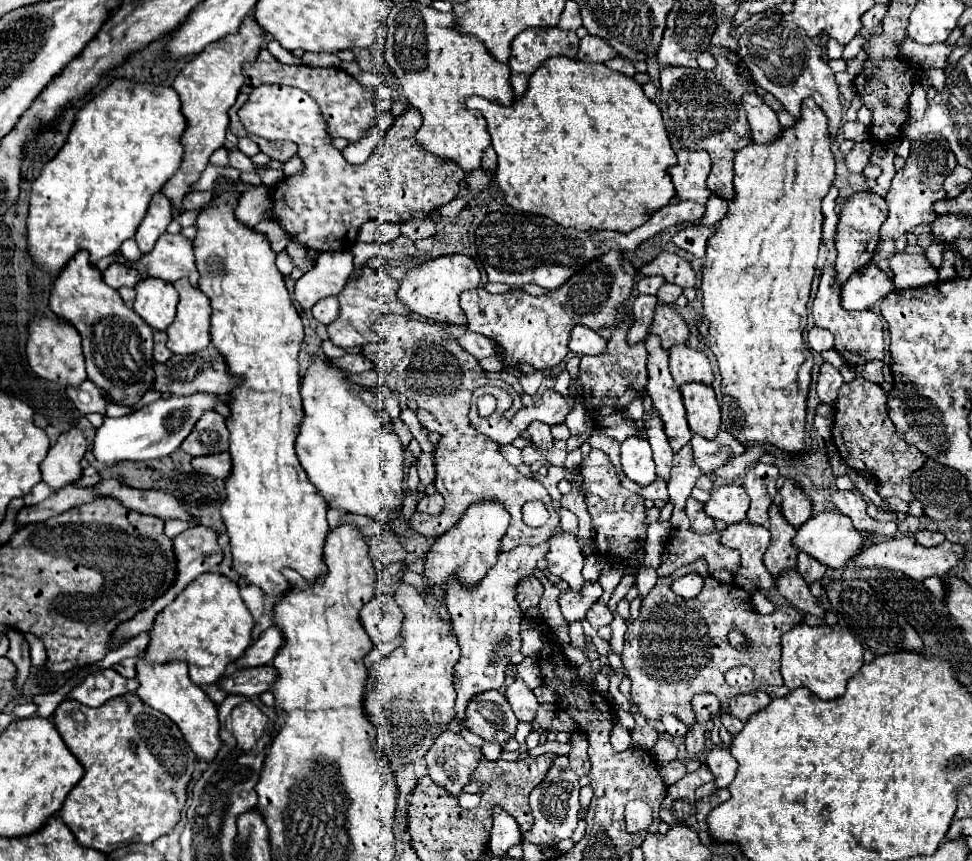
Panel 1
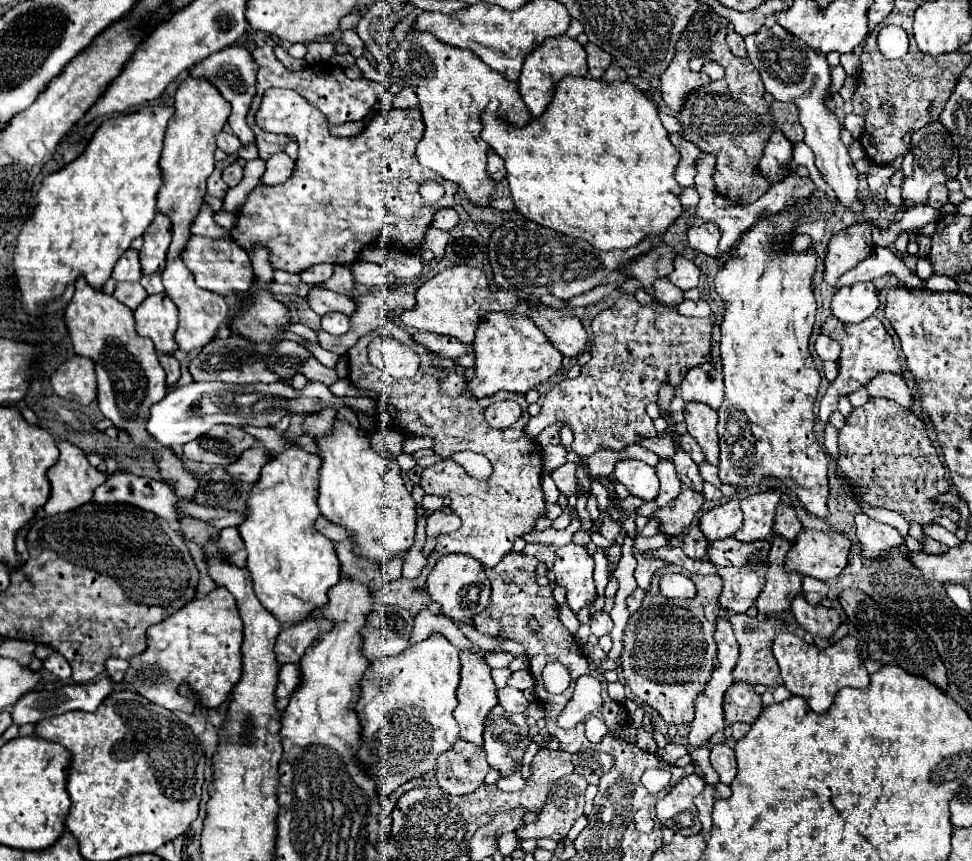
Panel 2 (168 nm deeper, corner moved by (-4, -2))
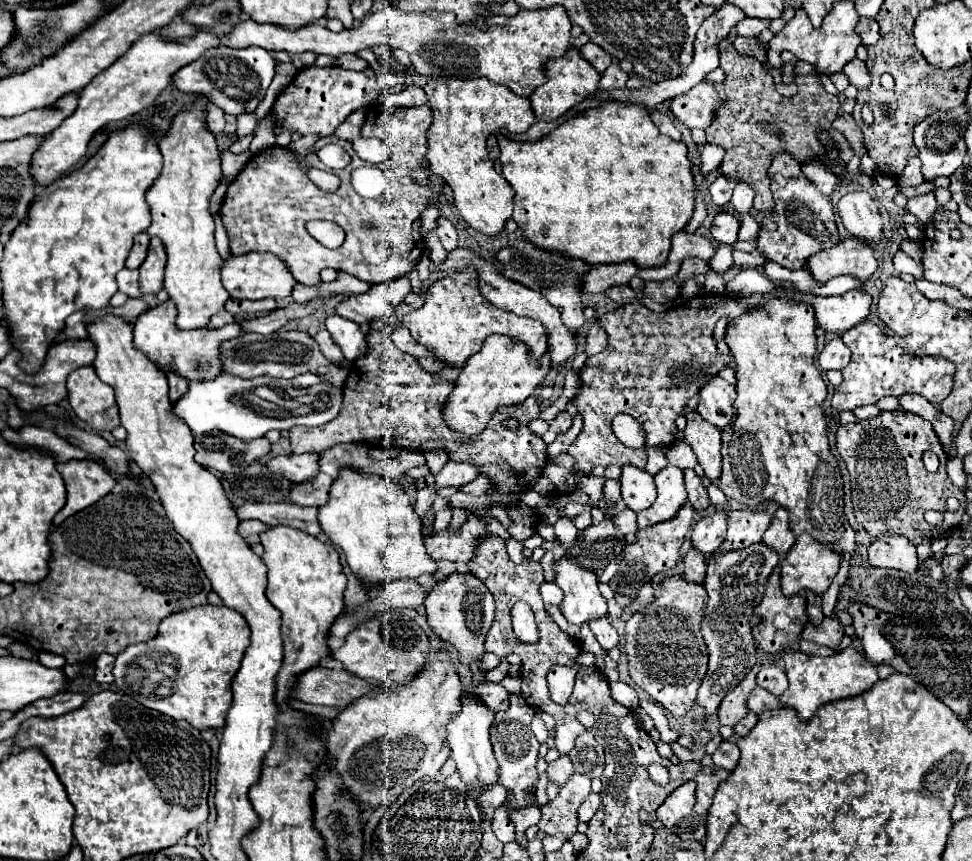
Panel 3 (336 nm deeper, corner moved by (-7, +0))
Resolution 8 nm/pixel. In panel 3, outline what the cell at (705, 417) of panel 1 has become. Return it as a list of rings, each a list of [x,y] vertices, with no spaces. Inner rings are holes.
[[[686,412],[684,436],[698,456],[698,464],[704,468],[704,474],[718,484],[722,470],[722,431],[714,424],[708,424],[698,412]]]

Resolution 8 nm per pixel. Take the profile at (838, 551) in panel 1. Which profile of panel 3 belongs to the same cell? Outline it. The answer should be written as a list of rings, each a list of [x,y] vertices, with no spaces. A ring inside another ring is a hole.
[[[802,534],[796,538],[796,544],[788,550],[786,558],[782,560],[780,568],[782,568],[782,578],[780,578],[780,584],[782,584],[782,592],[784,596],[792,596],[800,590],[812,590],[812,592],[826,592],[828,586],[832,584],[832,578],[836,576],[838,568],[840,568],[840,554],[838,552],[832,552],[830,546],[824,546],[820,542],[816,542],[812,536],[808,534]]]

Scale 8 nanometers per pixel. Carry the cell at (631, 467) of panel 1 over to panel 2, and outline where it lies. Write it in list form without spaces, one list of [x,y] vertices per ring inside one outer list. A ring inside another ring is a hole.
[[[619,460],[615,464],[615,478],[629,490],[631,496],[641,498],[643,502],[649,502],[657,496],[659,490],[659,478],[655,474],[655,468],[647,466],[641,460]]]

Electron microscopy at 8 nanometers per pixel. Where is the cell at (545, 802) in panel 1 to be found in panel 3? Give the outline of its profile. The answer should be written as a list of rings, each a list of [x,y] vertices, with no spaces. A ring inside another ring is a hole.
[[[574,774],[554,800],[544,804],[538,828],[560,840],[570,840],[578,826],[578,808],[590,794],[590,776]]]

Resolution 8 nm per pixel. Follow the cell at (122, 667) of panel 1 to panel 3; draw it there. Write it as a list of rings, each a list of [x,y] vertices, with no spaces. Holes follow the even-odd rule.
[[[100,654],[98,660],[96,660],[96,676],[94,680],[96,682],[114,682],[114,674],[112,674],[112,668],[114,668],[114,660],[116,656],[112,654]]]

